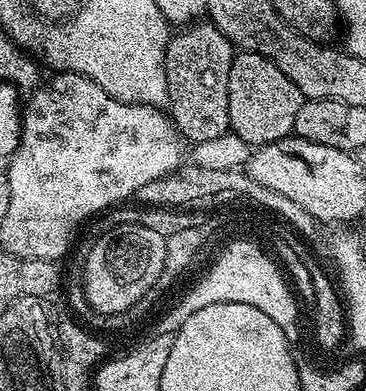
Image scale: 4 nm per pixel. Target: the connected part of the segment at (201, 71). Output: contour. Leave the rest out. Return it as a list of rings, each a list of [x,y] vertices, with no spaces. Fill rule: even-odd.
[[[192,22],[176,32],[179,33],[168,39],[165,50],[165,78],[169,82],[167,108],[171,123],[187,142],[221,138],[231,127],[229,76],[236,49],[219,27],[210,22]]]

